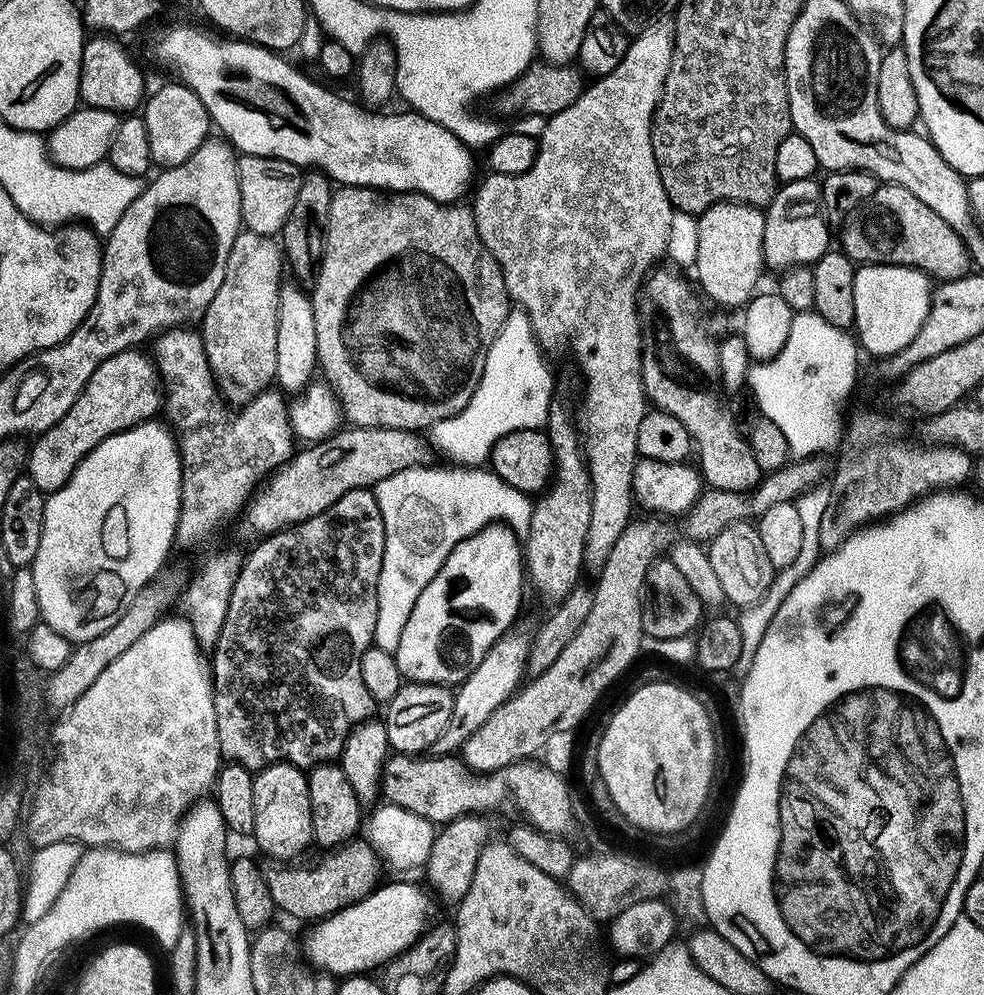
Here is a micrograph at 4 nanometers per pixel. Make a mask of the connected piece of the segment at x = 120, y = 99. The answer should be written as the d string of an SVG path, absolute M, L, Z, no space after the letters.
M96 34L85 39L80 67L80 104L83 107L132 114L145 103L144 72L119 42L112 34Z

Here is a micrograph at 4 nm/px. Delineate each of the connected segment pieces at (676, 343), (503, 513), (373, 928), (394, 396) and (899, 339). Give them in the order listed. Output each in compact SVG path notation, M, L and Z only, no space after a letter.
M660 266L649 272L638 297L642 333L640 372L645 397L653 409L678 418L678 422L686 426L686 430L692 435L695 459L700 459L698 471L707 487L730 492L751 492L760 483L762 473L754 460L754 454L751 453L751 446L742 434L740 437L740 432L736 429L736 420L724 405L725 397L722 395L718 370L717 341L712 341L711 334L704 329L704 320L700 317L701 297L697 289L692 289L679 276L679 271L671 271L667 272L664 266Z
M432 467L407 468L398 474L390 474L390 478L382 478L382 482L378 482L374 489L376 501L382 510L386 538L382 574L378 578L378 622L374 622L374 644L381 653L394 654L398 650L398 642L402 642L402 630L410 618L410 610L414 610L414 602L418 602L418 594L426 590L458 542L497 522L508 525L517 537L523 538L528 534L533 501L525 493L503 484L495 472L483 472L480 468Z
M384 882L357 904L346 906L340 912L313 923L304 940L302 936L303 959L313 969L320 968L316 970L335 978L368 974L373 971L371 968L379 969L402 955L429 927L429 893L421 888L416 884Z
M340 186L332 193L328 207L328 221L324 223L324 239L318 261L316 283L311 289L314 306L314 334L318 334L316 359L323 379L340 398L342 416L349 425L358 428L405 428L419 433L459 412L470 402L482 370L486 366L486 354L494 338L502 330L510 311L506 282L498 262L480 241L471 207L464 202L439 204L434 198L420 192L394 192L382 188Z
M897 264L859 265L854 280L854 332L861 346L879 358L901 352L917 336L931 304L932 285L928 274Z

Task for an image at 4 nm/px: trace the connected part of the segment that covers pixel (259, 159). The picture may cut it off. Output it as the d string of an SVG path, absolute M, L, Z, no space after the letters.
M241 155L236 161L238 190L240 191L240 218L243 227L254 234L275 237L284 228L302 175L295 164L273 156Z

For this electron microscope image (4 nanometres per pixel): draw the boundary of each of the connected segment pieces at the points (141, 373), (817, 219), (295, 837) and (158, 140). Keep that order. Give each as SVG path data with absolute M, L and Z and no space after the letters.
M129 350L119 352L90 374L90 382L78 394L74 406L62 414L62 418L50 430L41 432L31 441L26 456L26 474L46 494L58 491L66 486L74 470L106 438L127 428L137 428L151 421L155 412L162 408L162 381L156 371L156 365L147 351Z
M819 179L803 180L802 182L790 182L780 184L777 187L774 198L763 209L764 233L762 234L762 250L764 251L764 262L769 269L773 268L776 274L783 274L790 268L803 268L815 265L830 251L834 236L830 231L830 225L824 214L824 197L822 195L822 184Z
M272 764L253 775L254 782L254 826L251 835L256 836L256 844L276 862L292 862L308 847L313 847L312 823L310 822L310 794L305 769L295 768L293 764Z
M171 83L162 85L153 96L151 93L142 108L146 134L150 134L152 162L161 169L186 162L190 154L194 154L194 150L198 150L198 146L202 146L202 142L210 136L208 111L202 98L198 98L198 94L194 94L194 90L184 84Z

